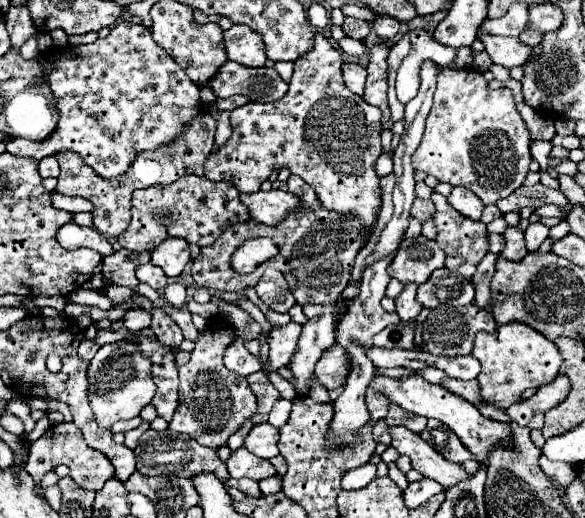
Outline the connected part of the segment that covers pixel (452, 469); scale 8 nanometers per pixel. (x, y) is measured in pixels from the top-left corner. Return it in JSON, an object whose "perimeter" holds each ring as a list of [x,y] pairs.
{"perimeter":[[[389,426],[389,434],[393,438],[391,446],[399,454],[409,456],[411,464],[417,472],[421,472],[425,478],[431,478],[431,480],[439,482],[443,488],[449,488],[463,478],[469,478],[465,474],[465,470],[461,468],[461,464],[447,462],[419,434],[409,432],[407,428],[401,428],[401,426]]]}

